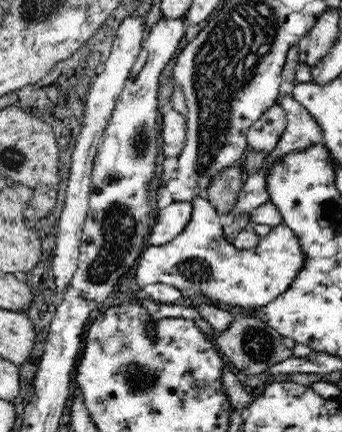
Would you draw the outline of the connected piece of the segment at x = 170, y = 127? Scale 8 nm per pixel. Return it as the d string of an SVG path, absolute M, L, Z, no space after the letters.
M170 104L161 108L161 115L160 137L164 155L178 157L186 144L186 117L177 113Z

